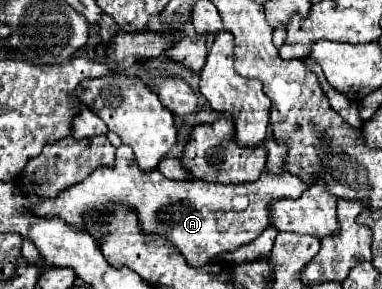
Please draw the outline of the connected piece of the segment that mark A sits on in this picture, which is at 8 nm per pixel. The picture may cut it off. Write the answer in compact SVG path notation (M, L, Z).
M120 145L114 167L98 167L84 181L62 191L56 199L40 199L36 215L60 217L72 227L86 229L84 217L88 211L96 209L102 213L106 205L124 203L136 209L144 233L166 237L192 267L202 267L220 253L236 251L238 247L252 243L270 225L270 203L274 203L274 199L298 199L306 187L308 185L292 173L262 173L258 181L242 185L170 181L158 169L148 173L140 171L130 147Z

